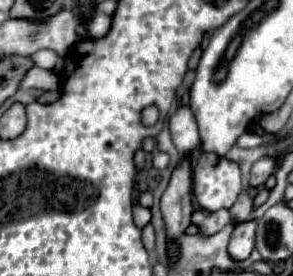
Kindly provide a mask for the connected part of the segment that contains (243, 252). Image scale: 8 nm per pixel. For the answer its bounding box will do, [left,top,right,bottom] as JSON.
[228,220,256,260]

